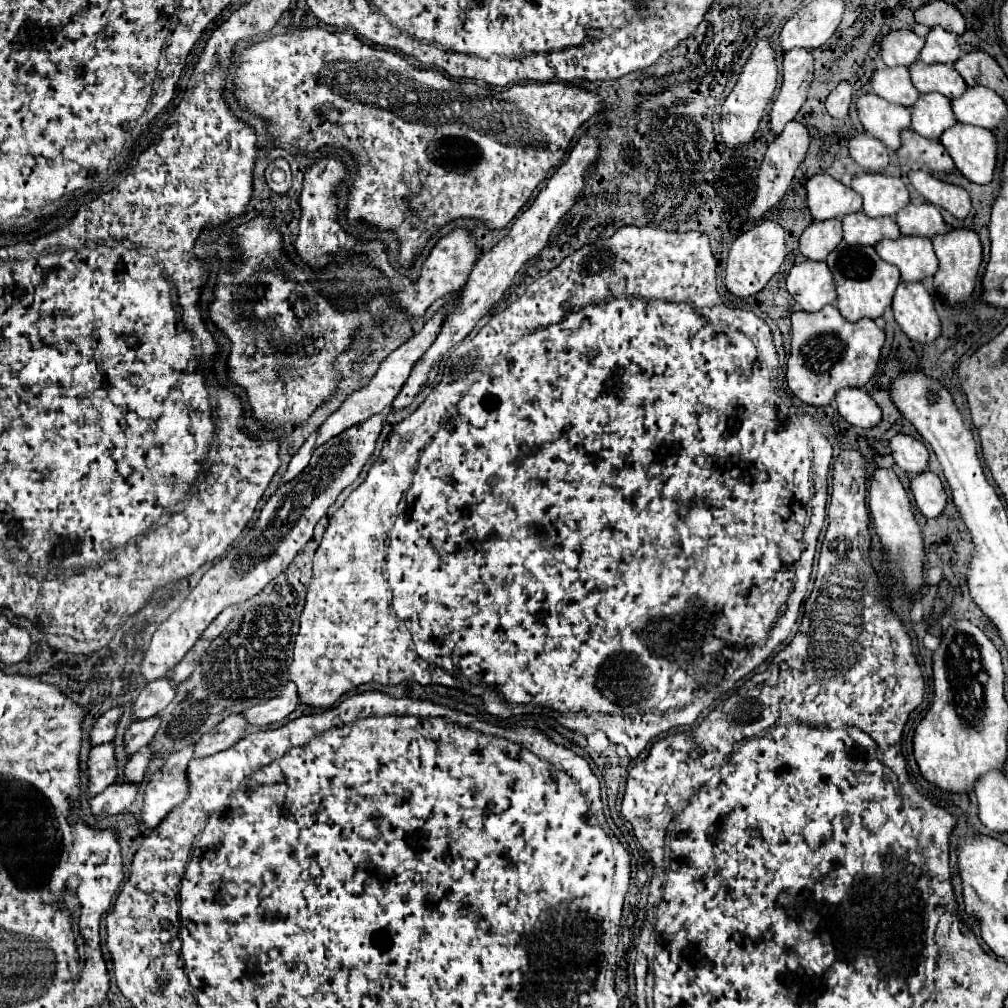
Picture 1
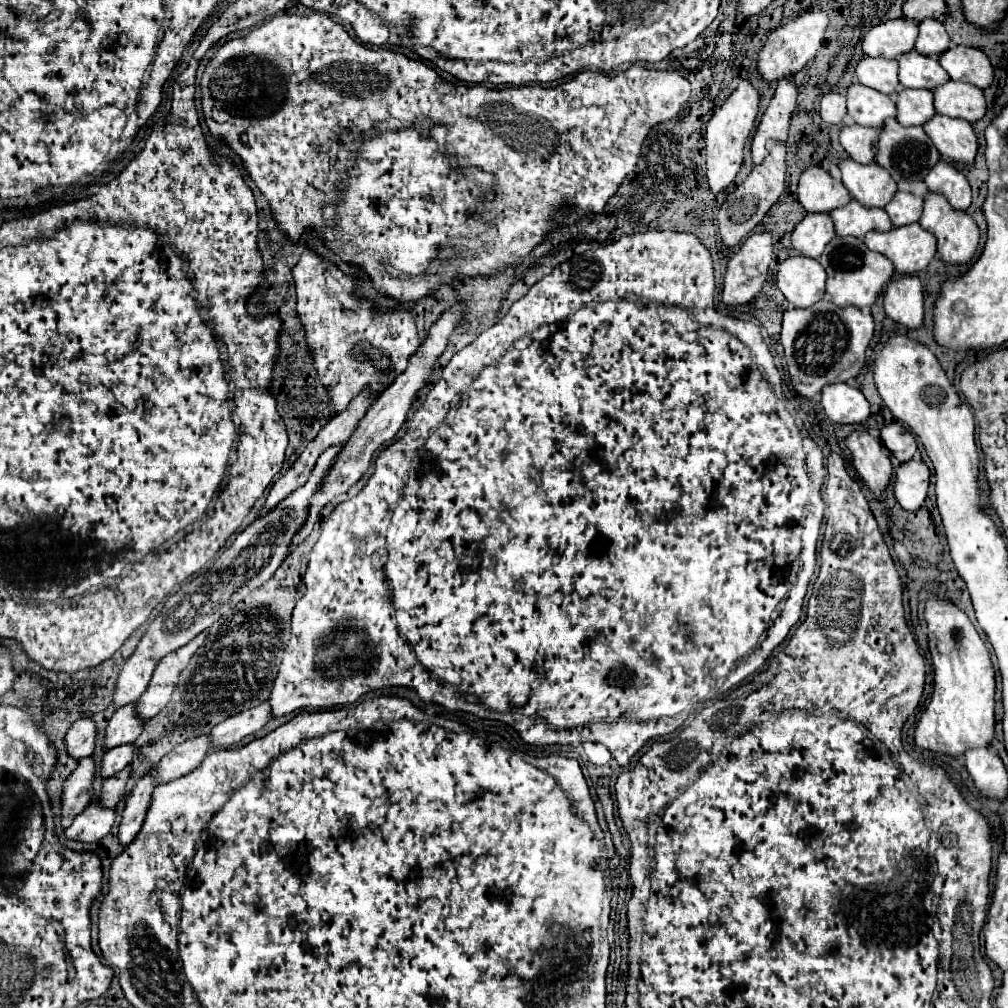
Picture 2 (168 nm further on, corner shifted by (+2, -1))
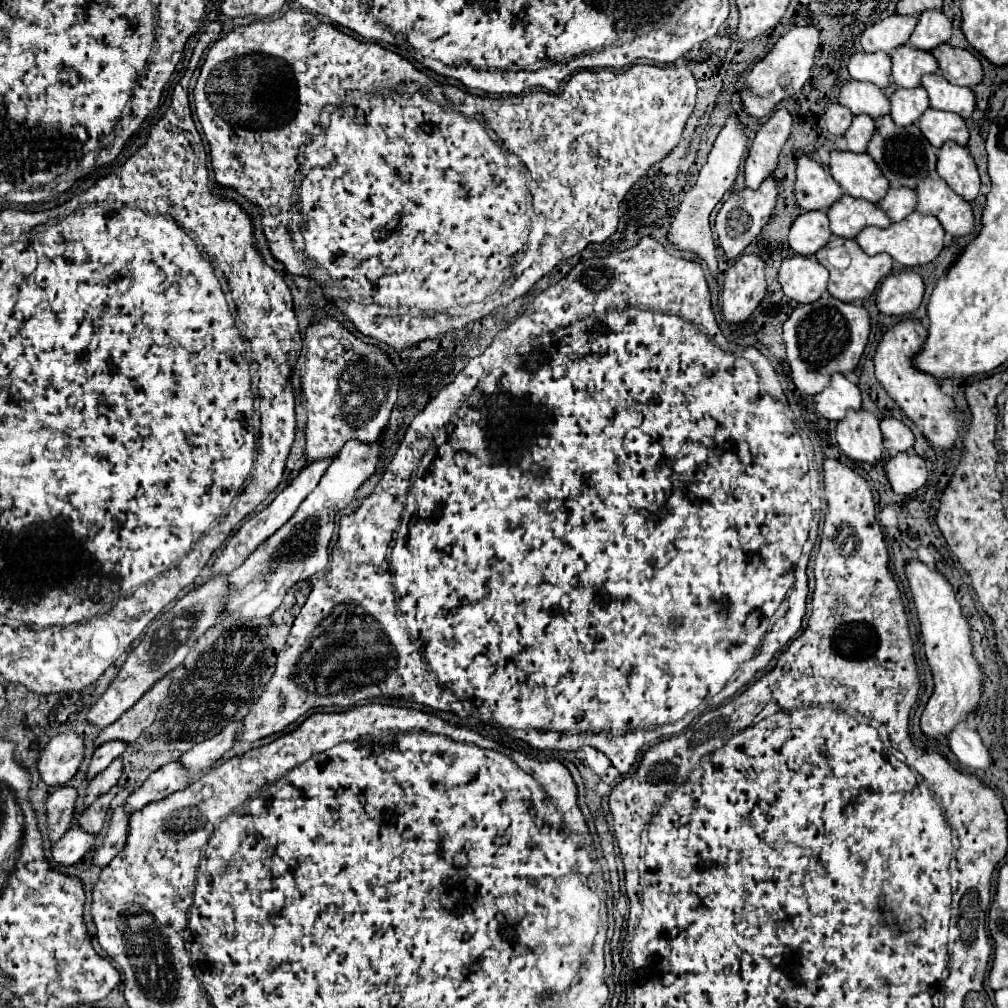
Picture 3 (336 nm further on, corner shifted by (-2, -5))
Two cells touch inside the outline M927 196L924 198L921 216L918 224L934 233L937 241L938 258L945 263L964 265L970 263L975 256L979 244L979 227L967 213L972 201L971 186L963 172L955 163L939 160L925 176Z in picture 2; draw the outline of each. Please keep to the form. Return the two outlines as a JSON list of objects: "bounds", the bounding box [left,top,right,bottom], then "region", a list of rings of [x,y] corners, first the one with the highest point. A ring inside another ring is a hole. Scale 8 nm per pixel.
[{"bounds":[925,160,972,211],"region":[[[939,160],[925,176],[928,191],[942,193],[951,206],[957,210],[968,211],[972,201],[971,186],[963,172],[955,163]]]},{"bounds":[918,191,979,265],"region":[[[928,191],[924,198],[921,216],[918,224],[934,233],[937,241],[938,258],[945,263],[964,265],[970,263],[975,256],[979,244],[979,227],[967,211],[957,210],[948,202],[942,193]]]}]

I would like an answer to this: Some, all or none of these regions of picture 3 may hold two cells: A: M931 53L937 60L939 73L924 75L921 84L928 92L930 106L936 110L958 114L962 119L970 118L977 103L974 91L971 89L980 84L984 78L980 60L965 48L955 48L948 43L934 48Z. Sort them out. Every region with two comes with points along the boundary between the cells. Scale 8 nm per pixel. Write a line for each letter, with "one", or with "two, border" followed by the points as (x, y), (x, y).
A: two, border (939, 73), (952, 83), (967, 86), (970, 89)

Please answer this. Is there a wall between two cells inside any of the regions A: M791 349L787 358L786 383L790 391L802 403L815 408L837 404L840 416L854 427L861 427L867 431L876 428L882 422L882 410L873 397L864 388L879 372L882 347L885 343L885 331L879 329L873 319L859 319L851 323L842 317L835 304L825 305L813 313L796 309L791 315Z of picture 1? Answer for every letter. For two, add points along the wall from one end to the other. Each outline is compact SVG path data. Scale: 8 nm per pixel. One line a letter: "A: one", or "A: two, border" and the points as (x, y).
A: two, border (863, 388), (855, 386), (843, 388), (835, 395), (834, 402)

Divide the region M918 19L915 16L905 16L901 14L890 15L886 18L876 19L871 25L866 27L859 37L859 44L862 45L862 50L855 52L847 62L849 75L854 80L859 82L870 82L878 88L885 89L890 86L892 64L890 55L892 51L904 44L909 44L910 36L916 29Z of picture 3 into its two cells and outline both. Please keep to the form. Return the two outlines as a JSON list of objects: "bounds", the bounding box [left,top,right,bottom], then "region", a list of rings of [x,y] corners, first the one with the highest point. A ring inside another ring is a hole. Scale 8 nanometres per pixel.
[{"bounds":[859,13,918,54],"region":[[[897,13],[883,20],[876,19],[862,32],[859,44],[862,45],[862,50],[868,53],[881,51],[891,54],[896,48],[909,44],[917,22],[918,19],[915,16]]]},{"bounds":[847,51,891,90],"region":[[[857,51],[847,62],[851,78],[859,82],[870,82],[883,90],[890,86],[891,67],[890,55],[881,51],[874,53]]]}]

